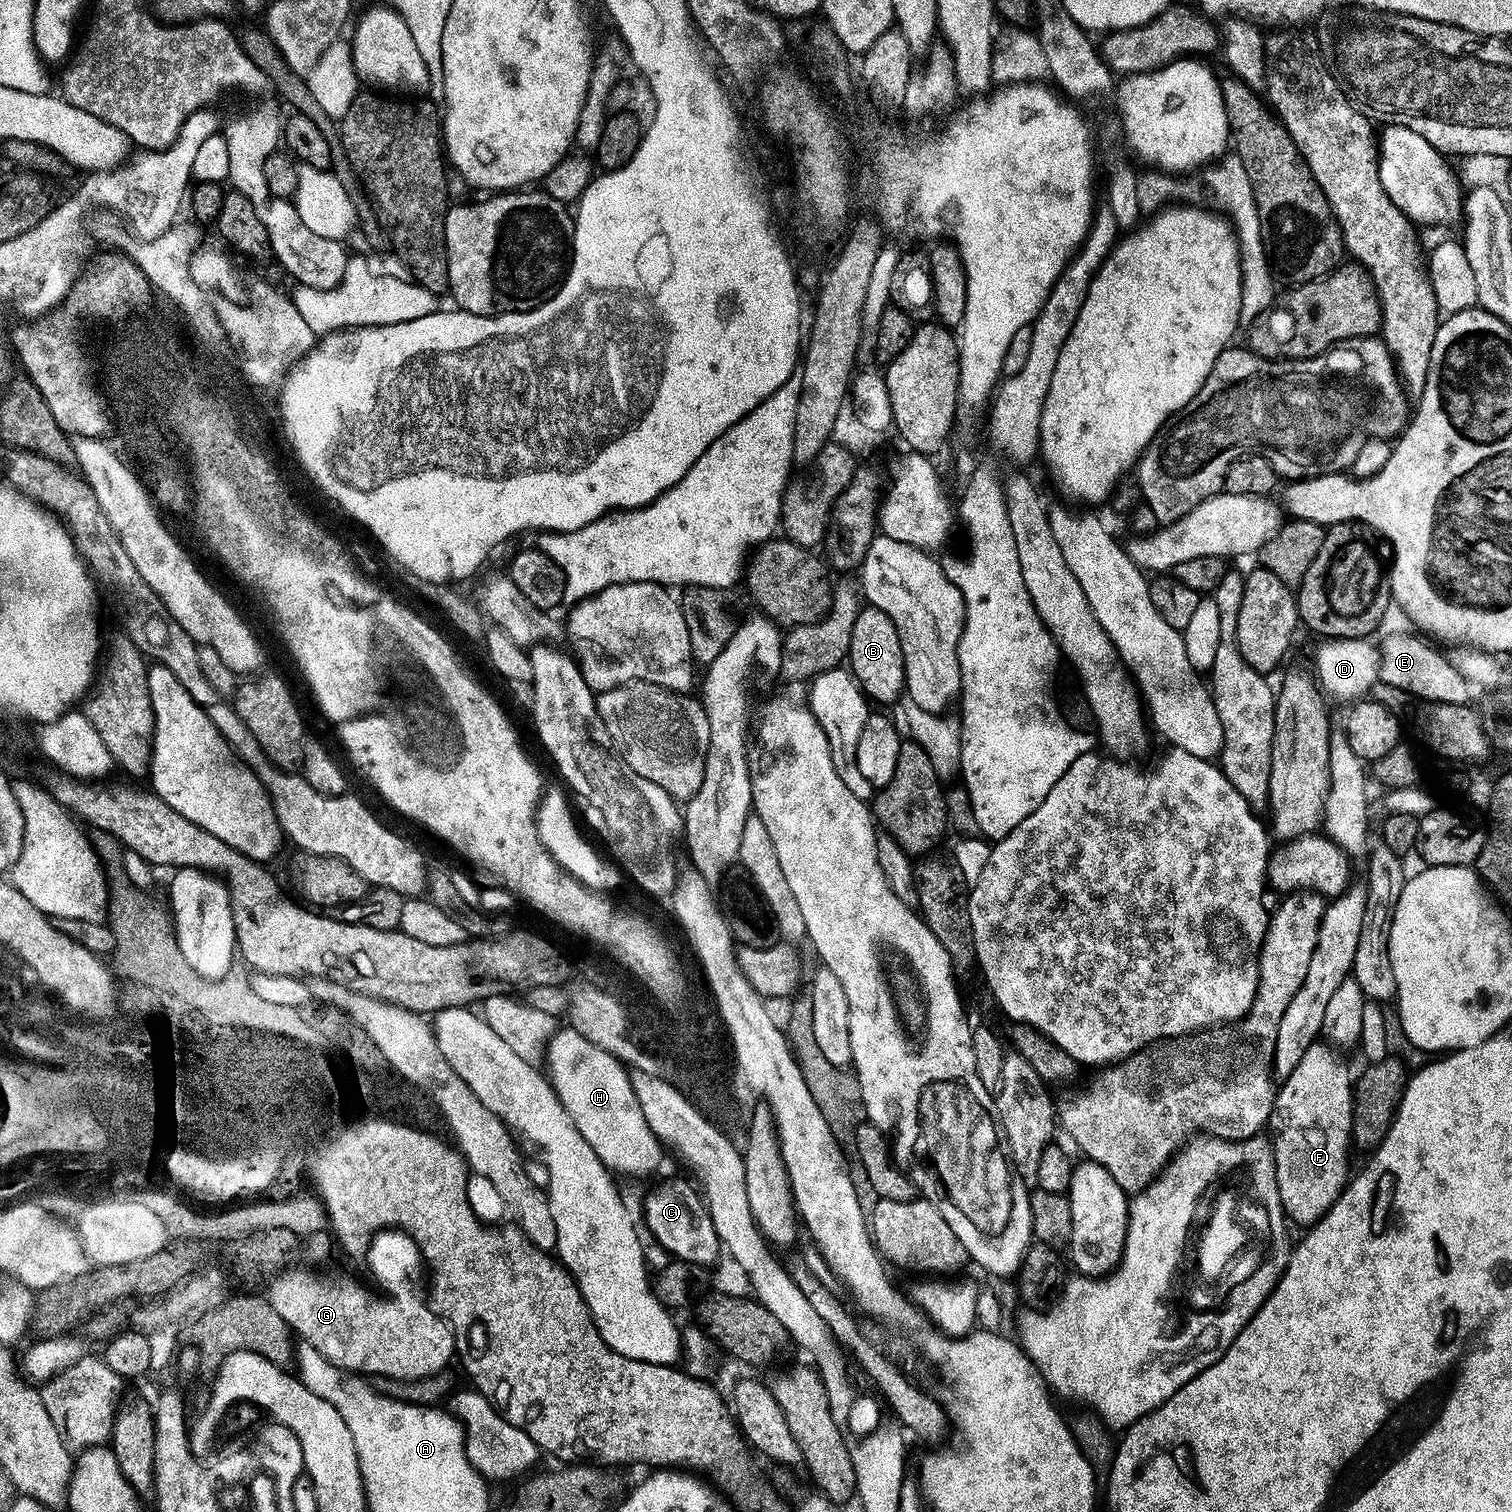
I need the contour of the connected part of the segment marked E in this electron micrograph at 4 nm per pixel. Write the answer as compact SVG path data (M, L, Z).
M1388 636L1385 638L1384 645L1381 643L1378 648L1379 679L1390 686L1406 690L1421 700L1437 704L1468 704L1470 700L1468 698L1469 681L1465 680L1464 675L1457 670L1451 659L1447 660L1438 649L1431 648L1427 644L1427 642L1429 643L1427 639L1416 636Z

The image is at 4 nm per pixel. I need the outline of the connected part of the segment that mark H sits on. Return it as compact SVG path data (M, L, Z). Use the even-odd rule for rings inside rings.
M564 1026L548 1044L546 1075L568 1117L609 1172L617 1177L643 1178L659 1166L661 1140L647 1125L624 1064L582 1038L572 1027Z

